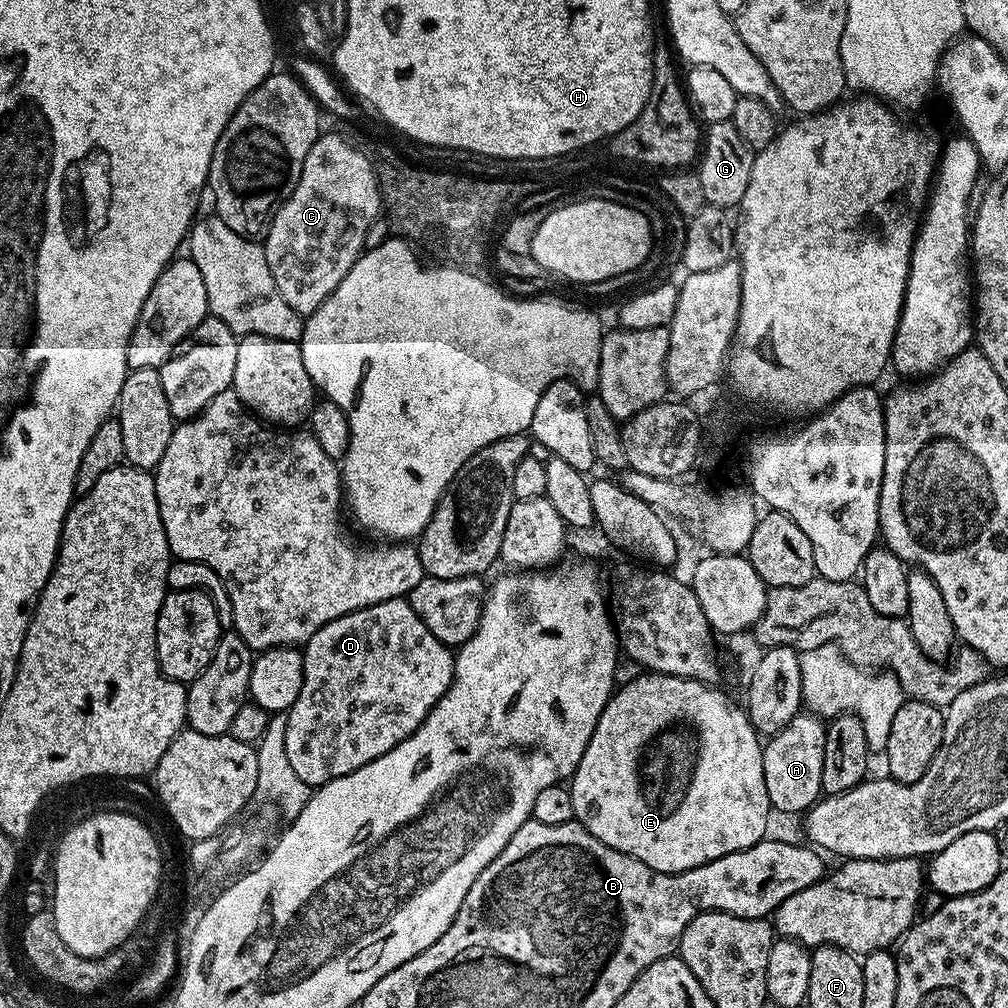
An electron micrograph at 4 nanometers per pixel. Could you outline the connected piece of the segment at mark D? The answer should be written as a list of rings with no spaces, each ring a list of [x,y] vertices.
[[[407,599],[387,600],[378,602],[374,606],[366,606],[362,610],[354,610],[342,618],[334,618],[326,622],[326,626],[320,629],[309,638],[308,643],[303,645],[304,653],[304,677],[302,678],[302,690],[294,702],[294,706],[289,708],[286,713],[286,758],[290,762],[290,767],[294,769],[294,774],[302,778],[309,786],[319,786],[328,784],[334,778],[342,778],[350,775],[354,770],[374,762],[374,758],[382,758],[394,746],[401,744],[418,726],[422,726],[424,719],[430,714],[430,710],[446,694],[450,682],[454,678],[454,666],[456,657],[453,649],[449,645],[438,642],[430,630],[426,630],[426,622],[414,614],[414,610],[408,604]]]

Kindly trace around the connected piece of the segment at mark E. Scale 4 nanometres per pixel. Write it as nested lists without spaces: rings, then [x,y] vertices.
[[[648,672],[613,691],[608,705],[598,718],[598,726],[594,726],[594,734],[570,777],[574,817],[587,832],[606,842],[606,846],[638,858],[655,872],[685,872],[722,858],[726,854],[746,850],[765,839],[767,832],[764,831],[768,828],[768,812],[770,813],[772,803],[766,794],[766,778],[762,774],[762,740],[752,729],[747,711],[741,705],[739,708],[726,693],[719,692],[718,689],[719,687],[711,684],[703,684],[701,680],[687,680],[681,676],[663,676],[661,672]]]

